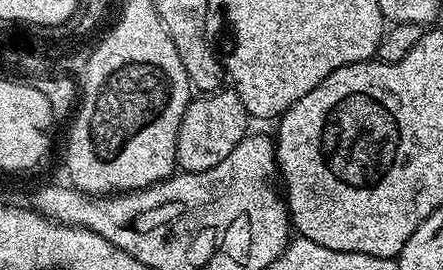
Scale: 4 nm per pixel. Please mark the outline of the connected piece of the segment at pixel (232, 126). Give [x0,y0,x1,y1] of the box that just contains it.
[176,88,250,173]

